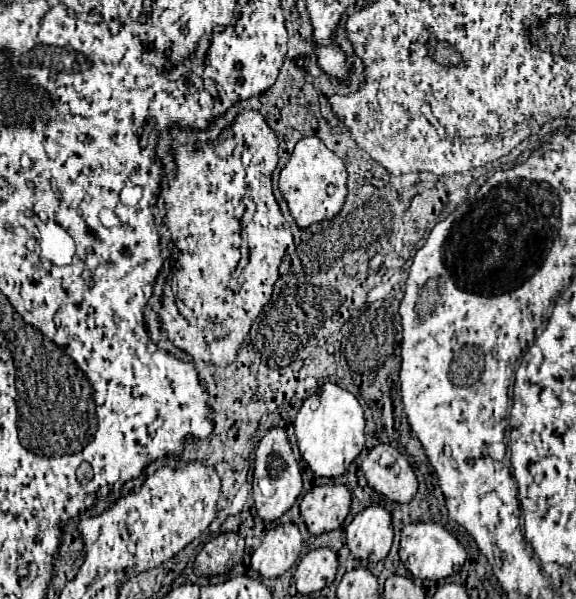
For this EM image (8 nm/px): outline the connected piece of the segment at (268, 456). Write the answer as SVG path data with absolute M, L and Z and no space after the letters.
M274 426L270 428L264 438L260 440L258 448L256 448L256 458L254 458L254 480L258 478L270 478L270 482L274 484L274 494L272 496L264 496L258 488L252 490L252 496L254 496L254 506L258 510L258 516L264 520L264 522L274 522L278 520L292 504L294 500L300 496L302 492L302 476L300 476L300 468L298 468L298 462L292 454L292 448L290 448L290 442L286 438L286 430L280 428L280 426Z

